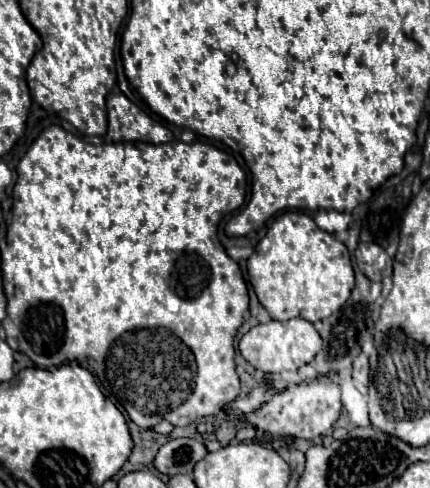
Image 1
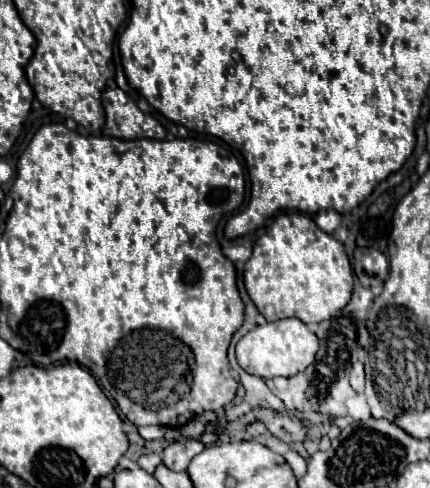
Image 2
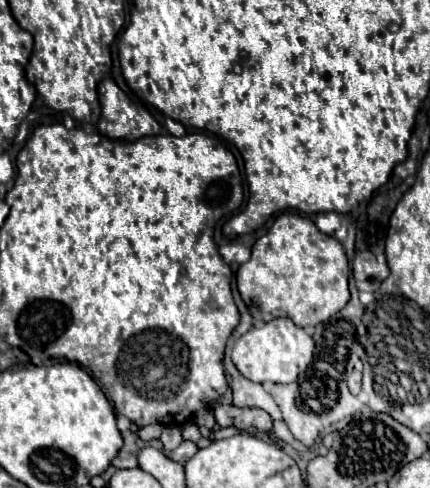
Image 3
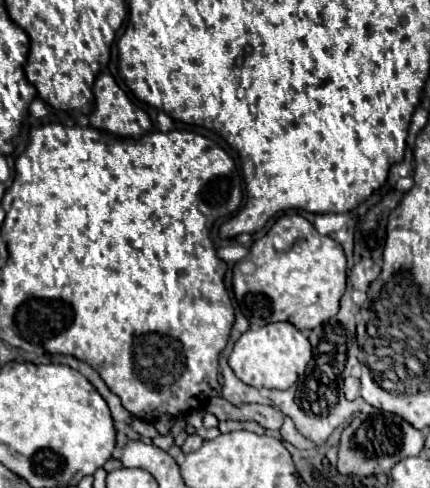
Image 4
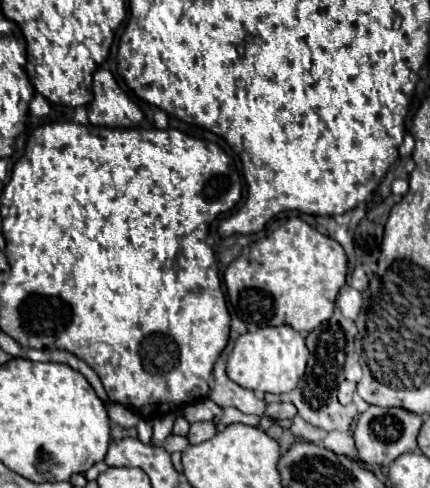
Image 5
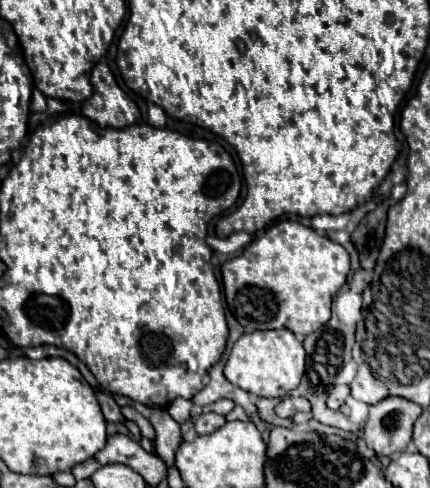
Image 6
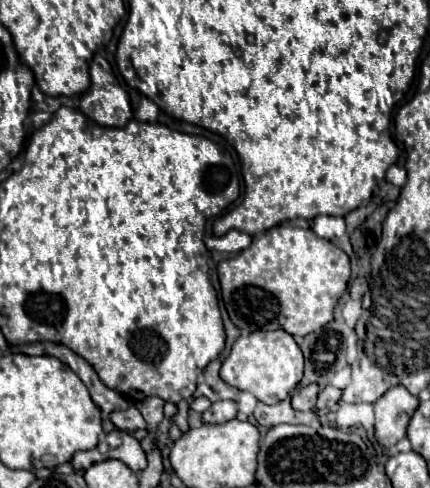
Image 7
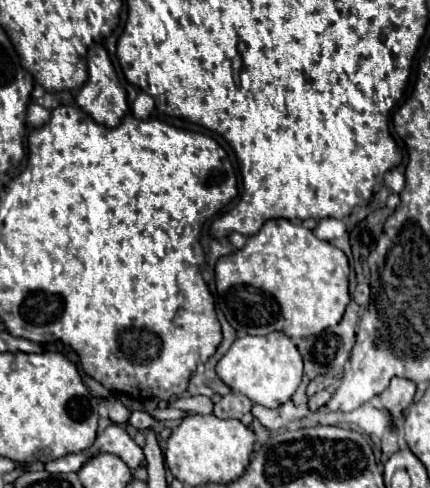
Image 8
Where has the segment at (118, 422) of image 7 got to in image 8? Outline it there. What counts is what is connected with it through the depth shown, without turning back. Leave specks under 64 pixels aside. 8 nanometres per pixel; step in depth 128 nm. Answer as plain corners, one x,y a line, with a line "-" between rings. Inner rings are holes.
132,412
132,416
130,416
130,424
132,424
134,428
138,428
138,430
148,430
148,428
152,428
156,422
158,422
158,420
156,420
154,416
144,414
144,412

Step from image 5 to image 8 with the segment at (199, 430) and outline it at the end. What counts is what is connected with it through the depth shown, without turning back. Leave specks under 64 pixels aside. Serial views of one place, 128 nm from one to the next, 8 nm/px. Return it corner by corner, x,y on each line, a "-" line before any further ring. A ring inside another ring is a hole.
230,392
230,394
222,396
222,400
216,402
214,414
218,418
236,418
236,420
240,420
242,414
250,412
250,408
252,408
252,402
246,396

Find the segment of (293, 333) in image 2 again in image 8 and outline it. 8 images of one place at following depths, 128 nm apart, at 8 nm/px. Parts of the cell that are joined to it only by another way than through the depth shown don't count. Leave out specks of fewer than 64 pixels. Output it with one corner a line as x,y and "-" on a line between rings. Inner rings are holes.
270,332
266,336
236,338
230,350
216,364
216,374
234,392
248,396
254,404
278,408
288,402
302,380
302,360
294,342
284,332

